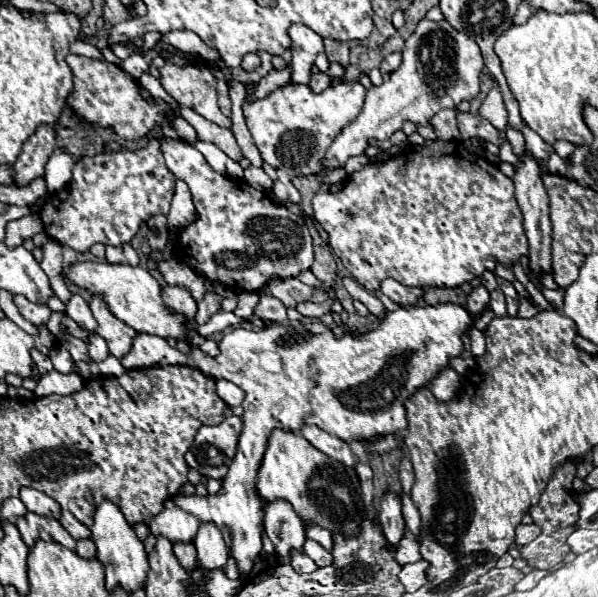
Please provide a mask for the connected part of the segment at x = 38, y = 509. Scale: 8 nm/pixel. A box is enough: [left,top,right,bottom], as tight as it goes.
[20,488,60,518]

